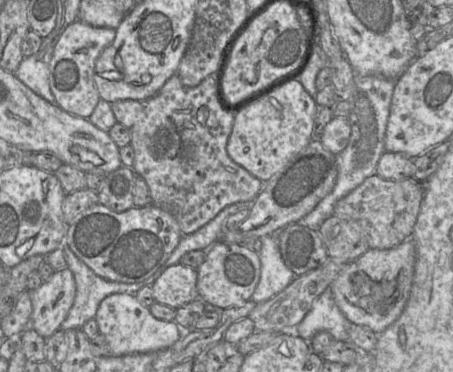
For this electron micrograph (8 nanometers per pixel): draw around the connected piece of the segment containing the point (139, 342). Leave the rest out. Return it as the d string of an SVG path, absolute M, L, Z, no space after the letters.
M115 293L104 298L95 315L99 332L108 344L109 356L160 352L174 345L180 338L179 327L173 321L155 318L148 307L143 306L135 295Z

